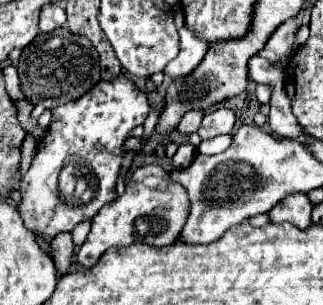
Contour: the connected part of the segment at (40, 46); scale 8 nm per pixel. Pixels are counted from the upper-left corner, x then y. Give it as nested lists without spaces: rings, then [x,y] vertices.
[[[67,26],[55,28],[47,34],[39,32],[35,36],[35,42],[23,48],[17,70],[19,70],[21,90],[25,92],[27,100],[43,102],[45,108],[53,108],[57,104],[79,98],[101,80],[99,52],[91,42],[87,42],[85,36],[73,34]]]

